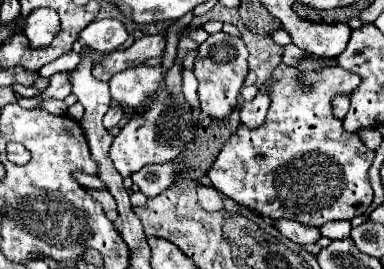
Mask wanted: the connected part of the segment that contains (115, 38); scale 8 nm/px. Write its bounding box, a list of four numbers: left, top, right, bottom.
[80,18,128,52]

